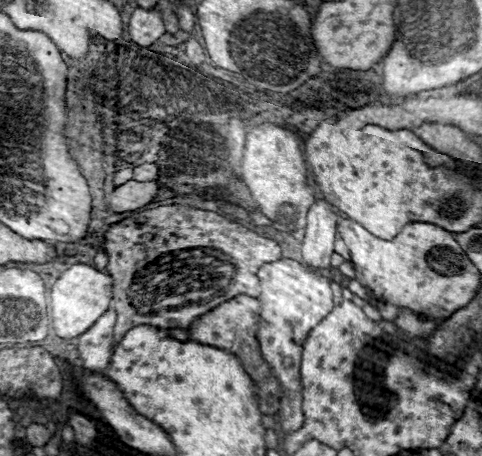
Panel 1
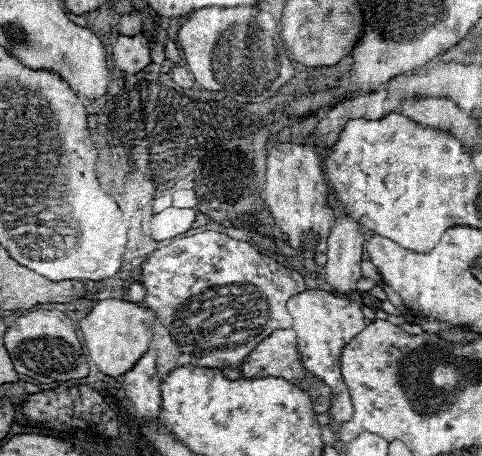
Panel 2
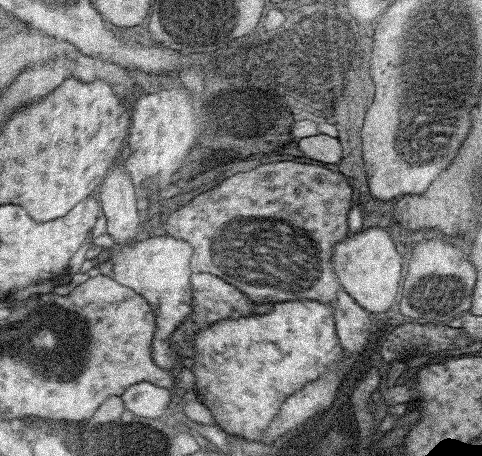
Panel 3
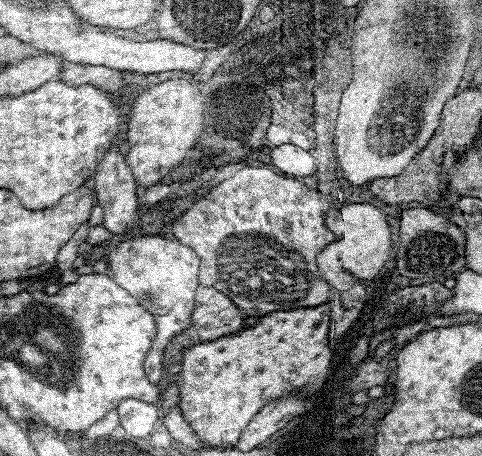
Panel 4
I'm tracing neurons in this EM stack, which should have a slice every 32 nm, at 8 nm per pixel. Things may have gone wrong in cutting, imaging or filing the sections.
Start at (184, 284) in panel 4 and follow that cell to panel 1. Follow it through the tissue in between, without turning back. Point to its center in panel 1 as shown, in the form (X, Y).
(292, 300)

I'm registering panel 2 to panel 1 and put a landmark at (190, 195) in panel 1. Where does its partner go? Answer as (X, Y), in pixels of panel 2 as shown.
(223, 223)

